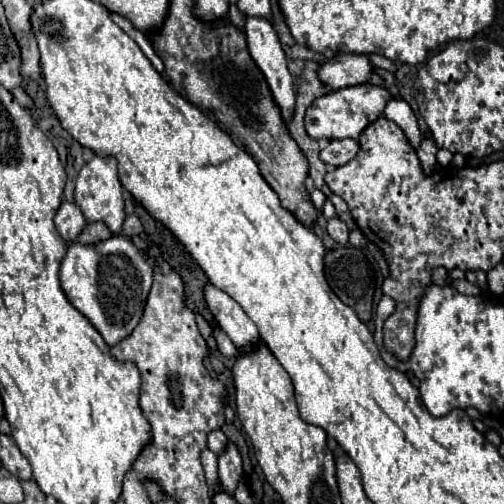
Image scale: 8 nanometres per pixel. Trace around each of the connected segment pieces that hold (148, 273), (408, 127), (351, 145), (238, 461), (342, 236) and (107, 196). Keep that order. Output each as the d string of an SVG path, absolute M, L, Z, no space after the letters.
M110 236L98 244L68 242L60 266L60 284L68 300L94 324L108 346L136 328L152 286L152 266L124 236Z
M400 98L390 100L384 108L384 116L388 120L396 122L404 130L404 134L406 134L406 138L408 138L408 142L414 150L420 148L422 138L420 138L420 130L418 130L418 124L416 124L416 116L412 114L412 108L404 100L400 100Z
M342 138L342 140L330 140L330 144L320 152L320 158L330 166L342 166L350 162L360 150L360 142L354 138Z
M232 442L226 444L226 450L218 456L218 462L220 462L220 472L218 472L218 480L222 484L222 488L232 494L240 476L242 476L242 458L240 458L240 452L236 450L236 446Z
M338 216L328 220L328 234L330 234L332 240L336 240L340 244L348 242L348 228L346 228L346 224Z
M94 156L90 162L86 162L76 178L76 192L74 192L76 204L80 206L84 218L88 222L100 220L104 222L112 234L122 232L122 224L126 220L124 212L124 198L122 198L122 184L118 180L116 172L116 160L112 156Z

